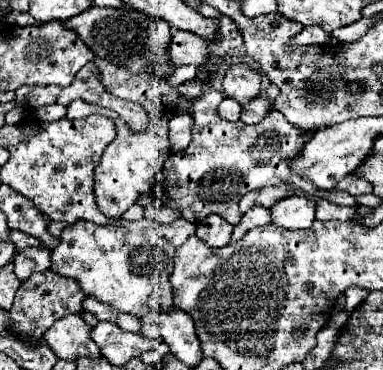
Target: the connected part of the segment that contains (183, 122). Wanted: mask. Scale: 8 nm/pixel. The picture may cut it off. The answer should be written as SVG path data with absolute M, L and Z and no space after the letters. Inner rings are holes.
M179 112L173 116L173 120L169 122L169 140L171 140L173 152L187 148L187 144L191 142L191 128L193 128L191 114Z

